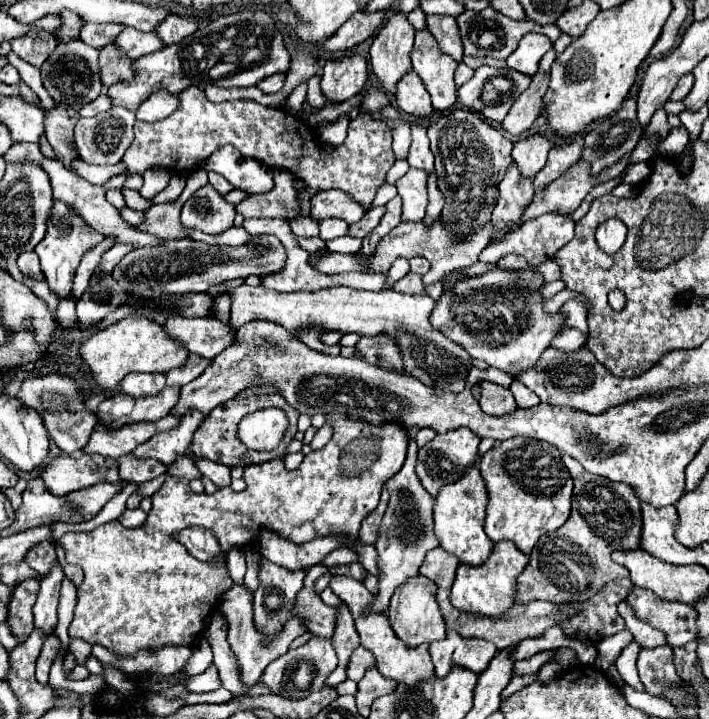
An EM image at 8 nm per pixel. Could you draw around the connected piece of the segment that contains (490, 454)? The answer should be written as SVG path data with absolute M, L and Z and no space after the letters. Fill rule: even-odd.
M510 438L490 448L480 458L478 468L488 486L484 530L492 542L512 540L518 550L528 554L542 534L558 530L568 520L572 478L552 444L532 438ZM560 488L562 494L552 494Z

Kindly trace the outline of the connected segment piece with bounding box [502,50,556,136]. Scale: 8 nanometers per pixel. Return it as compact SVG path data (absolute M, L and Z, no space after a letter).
M548 50L548 54L540 60L540 68L538 68L536 76L532 76L530 86L518 96L518 100L510 108L508 116L504 118L502 128L506 132L510 132L512 136L522 136L534 124L534 120L540 116L542 96L550 84L550 66L552 66L554 58L556 58L556 52Z

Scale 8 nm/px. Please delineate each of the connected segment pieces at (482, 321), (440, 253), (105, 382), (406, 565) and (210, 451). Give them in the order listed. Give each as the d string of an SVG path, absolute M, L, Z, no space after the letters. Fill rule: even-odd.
M536 266L524 270L492 268L480 276L460 280L452 288L446 288L438 298L430 322L452 342L464 346L472 358L484 360L508 374L518 374L536 364L550 340L566 324L562 310L548 312L540 288L544 282L536 276Z
M440 220L434 222L432 228L426 228L424 222L418 222L418 224L414 224L414 222L402 222L402 224L398 224L388 236L384 236L384 240L380 240L380 244L376 246L376 250L374 250L368 258L360 258L360 256L358 256L358 260L360 260L362 264L366 264L368 270L372 270L372 272L376 272L376 274L386 274L396 258L424 256L424 258L430 262L430 268L432 268L432 270L428 270L428 272L422 276L422 280L424 280L424 284L434 284L434 282L438 282L444 274L448 274L450 270L454 270L454 268L464 268L464 266L474 264L476 258L480 256L480 252L488 246L492 232L494 232L494 230L492 230L492 224L486 224L486 226L482 226L476 234L472 234L472 238L464 240L462 244L456 244L456 242L452 240L452 234L448 234L448 230L442 226Z
M132 314L100 332L80 346L82 360L90 366L94 380L102 388L116 388L120 380L130 372L162 372L166 374L172 368L178 368L188 358L188 350L182 344L176 344L164 326L148 316Z
M410 440L408 456L406 456L406 462L404 462L402 470L398 474L394 474L386 482L386 490L390 494L390 502L388 502L388 508L384 512L382 524L378 528L378 540L374 542L374 546L378 550L378 558L376 560L378 560L378 568L380 568L380 574L378 574L378 592L374 594L372 604L368 604L368 608L366 608L366 610L376 612L376 614L386 612L388 602L390 602L394 590L402 582L406 582L412 576L418 576L418 568L420 568L426 552L430 552L432 548L440 546L438 540L436 540L436 536L434 536L434 528L430 528L434 498L428 496L428 492L424 492L424 486L420 484L420 480L418 480L418 476L414 472L416 450L418 450L416 442ZM416 522L418 522L418 526L416 526ZM406 524L414 524L420 530L420 536L410 536L406 532Z
M252 394L248 398L232 398L220 406L216 406L208 416L206 420L198 426L198 430L194 432L194 440L192 440L192 446L190 450L194 452L192 456L194 458L204 458L204 460L212 460L212 462L218 462L218 464L224 464L228 468L232 466L250 466L250 464L262 464L262 462L268 462L268 460L274 460L274 458L282 458L284 456L284 450L286 446L292 442L294 434L296 434L296 420L298 420L298 412L294 408L288 406L288 402L284 402L284 398L280 394ZM264 408L280 408L284 410L284 414L288 416L288 430L284 434L284 440L280 442L278 448L274 448L272 452L256 452L252 448L248 448L246 444L242 444L236 436L236 430L238 430L238 424L240 420L246 416L246 414L252 414L256 410L264 410Z

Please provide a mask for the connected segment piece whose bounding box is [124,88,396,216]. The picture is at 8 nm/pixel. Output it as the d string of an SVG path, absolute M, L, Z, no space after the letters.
M186 88L184 92L180 92L178 98L180 98L180 104L168 118L154 122L154 124L136 122L136 126L134 126L136 138L134 138L132 146L128 148L128 152L124 154L124 164L128 166L128 172L142 174L148 168L166 168L170 174L186 174L186 172L194 170L196 166L200 166L214 150L222 148L226 144L232 144L246 158L254 158L272 168L290 170L296 178L300 178L306 184L306 190L298 192L302 216L308 216L310 198L320 190L332 190L332 188L338 188L338 190L350 194L364 208L370 208L378 188L384 184L386 172L392 168L392 164L396 160L394 152L392 152L392 130L388 128L388 124L384 120L376 120L368 114L360 114L358 118L354 118L350 122L346 142L336 146L334 150L328 150L320 144L316 134L310 130L310 126L302 118L296 118L282 108L268 108L268 106L262 106L252 100L234 100L234 102L214 104L204 96L202 88Z

